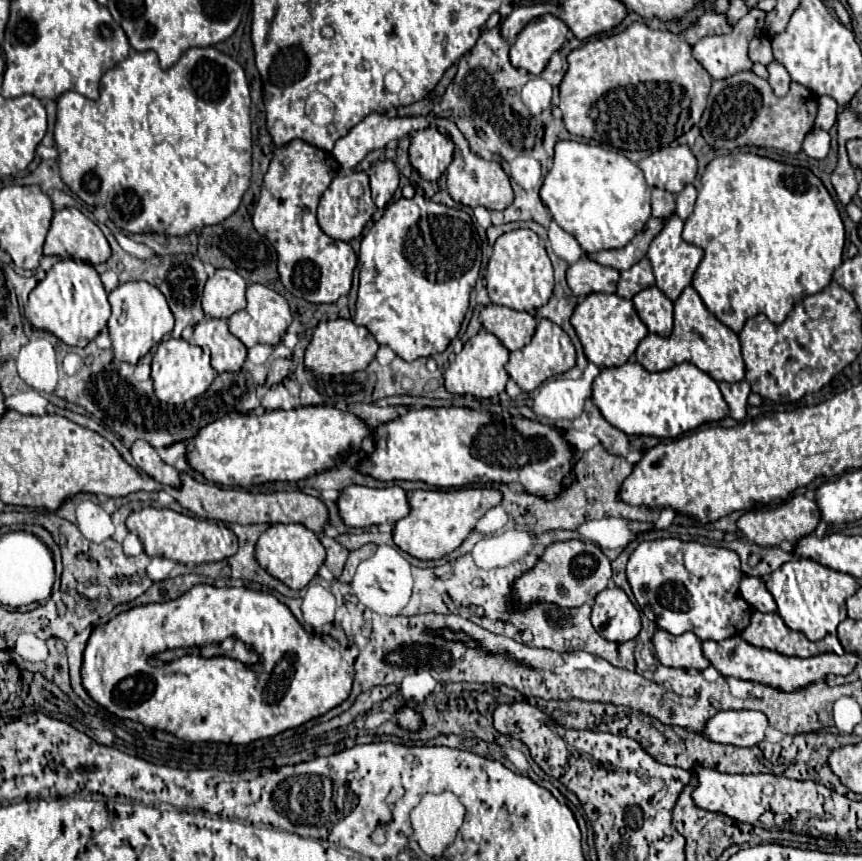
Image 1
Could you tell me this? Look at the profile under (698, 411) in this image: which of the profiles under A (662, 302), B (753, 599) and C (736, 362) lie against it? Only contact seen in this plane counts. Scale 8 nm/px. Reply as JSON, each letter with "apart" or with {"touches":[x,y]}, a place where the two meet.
{"A":"apart","B":"apart","C":{"touches":[674,365]}}

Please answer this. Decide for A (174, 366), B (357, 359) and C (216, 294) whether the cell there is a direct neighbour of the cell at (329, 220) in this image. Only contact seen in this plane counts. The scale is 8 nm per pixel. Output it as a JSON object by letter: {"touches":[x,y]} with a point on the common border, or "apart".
{"A":"apart","B":"apart","C":"apart"}

